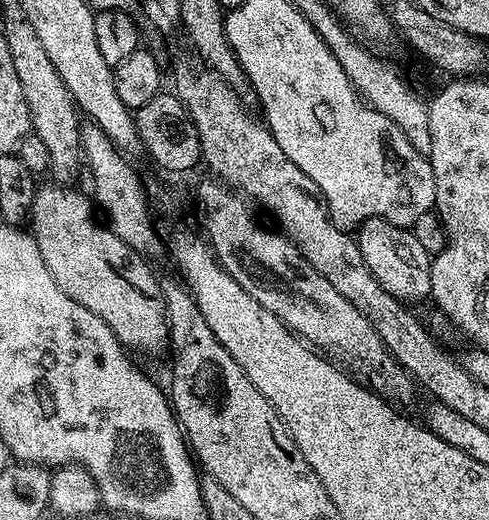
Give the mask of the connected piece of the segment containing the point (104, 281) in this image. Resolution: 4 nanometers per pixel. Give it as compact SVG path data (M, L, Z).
M53 184L54 186L39 185L34 192L34 203L28 215L29 225L36 244L40 248L40 256L44 256L44 264L48 264L48 272L52 272L52 280L56 280L58 287L65 294L72 296L76 304L84 304L88 312L100 316L108 328L118 337L123 347L134 350L158 350L165 347L168 342L166 302L158 287L159 275L150 271L150 266L145 262L143 255L133 250L109 225L94 219L96 206L89 197L86 198L78 190L69 190L66 184Z

